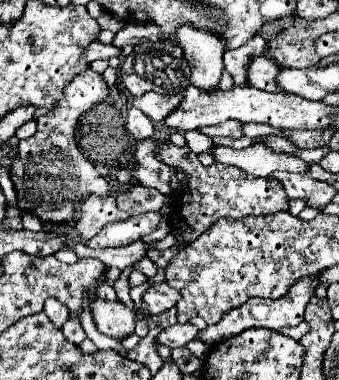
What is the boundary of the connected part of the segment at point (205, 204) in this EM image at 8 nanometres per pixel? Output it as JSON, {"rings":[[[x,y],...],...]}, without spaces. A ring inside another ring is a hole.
{"rings":[[[164,144],[160,148],[160,160],[172,168],[182,168],[188,174],[188,184],[178,190],[178,212],[170,214],[172,232],[176,234],[176,244],[190,244],[204,230],[208,230],[218,218],[246,218],[258,214],[274,214],[288,210],[288,196],[274,178],[252,178],[234,166],[224,166],[214,162],[212,166],[202,166],[198,156],[188,148],[176,148],[174,144]]]}

